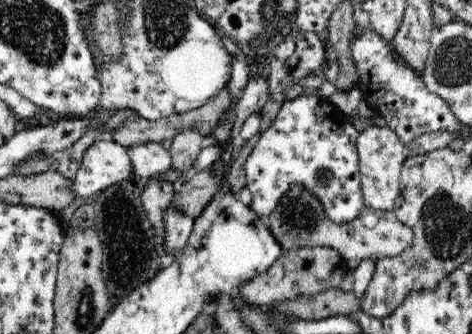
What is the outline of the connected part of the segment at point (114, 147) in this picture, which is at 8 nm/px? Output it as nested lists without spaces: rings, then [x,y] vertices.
[[[105,137],[85,152],[81,167],[72,179],[73,190],[77,197],[87,197],[134,176],[127,148]]]

